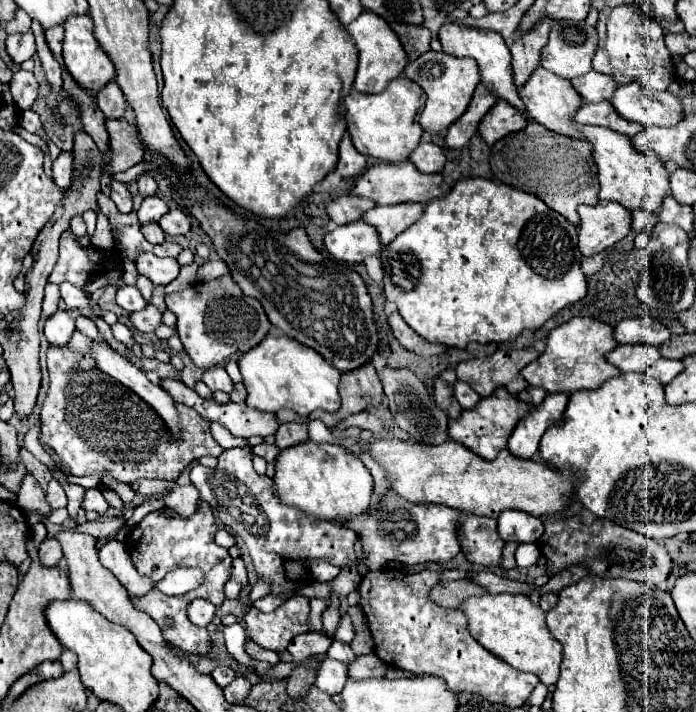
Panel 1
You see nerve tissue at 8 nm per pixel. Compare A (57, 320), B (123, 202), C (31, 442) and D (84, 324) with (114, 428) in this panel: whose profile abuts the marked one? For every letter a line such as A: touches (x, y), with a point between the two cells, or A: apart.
A: touches (66, 343)
B: apart
C: touches (39, 438)
D: touches (84, 334)

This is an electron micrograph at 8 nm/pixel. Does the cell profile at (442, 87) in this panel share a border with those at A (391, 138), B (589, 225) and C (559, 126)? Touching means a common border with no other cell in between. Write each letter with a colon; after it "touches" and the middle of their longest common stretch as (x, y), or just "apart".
A: touches (424, 101)
B: apart
C: apart

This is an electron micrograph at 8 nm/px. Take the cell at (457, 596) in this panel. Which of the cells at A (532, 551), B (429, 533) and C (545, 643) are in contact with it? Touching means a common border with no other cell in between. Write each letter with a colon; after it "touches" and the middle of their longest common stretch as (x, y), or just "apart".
A: apart
B: apart
C: touches (470, 597)

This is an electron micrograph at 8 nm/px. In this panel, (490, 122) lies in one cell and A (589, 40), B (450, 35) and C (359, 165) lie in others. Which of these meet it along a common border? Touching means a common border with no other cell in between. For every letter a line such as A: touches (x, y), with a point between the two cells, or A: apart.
A: apart
B: touches (513, 107)
C: apart

